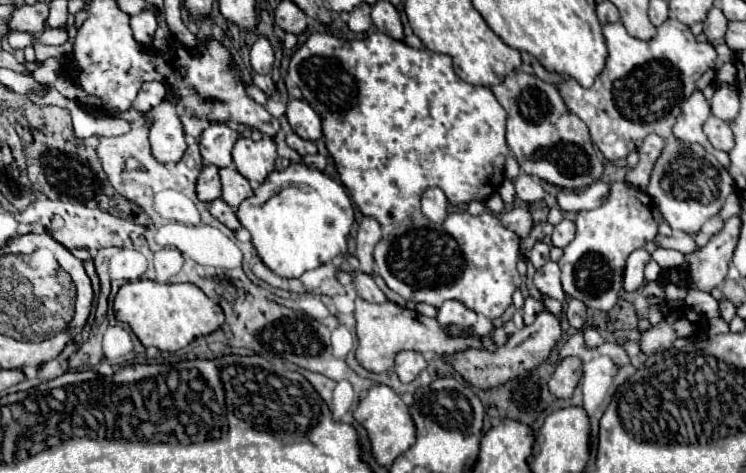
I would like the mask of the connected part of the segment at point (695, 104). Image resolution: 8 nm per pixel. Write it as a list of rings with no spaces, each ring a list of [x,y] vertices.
[[[696,90],[688,100],[686,104],[682,106],[682,112],[674,124],[674,136],[678,140],[684,140],[684,142],[690,142],[690,144],[700,144],[704,146],[706,152],[710,152],[726,170],[730,166],[730,158],[726,152],[720,152],[716,148],[710,146],[706,134],[702,132],[702,126],[706,122],[706,118],[710,116],[710,104],[706,102],[706,98],[702,96],[700,90]]]

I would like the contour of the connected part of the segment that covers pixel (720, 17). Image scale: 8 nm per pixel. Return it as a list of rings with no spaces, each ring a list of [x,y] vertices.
[[[714,6],[704,20],[704,34],[710,38],[712,44],[718,44],[718,42],[722,42],[722,38],[726,34],[726,26],[728,26],[726,16],[722,14],[722,10],[718,6]]]

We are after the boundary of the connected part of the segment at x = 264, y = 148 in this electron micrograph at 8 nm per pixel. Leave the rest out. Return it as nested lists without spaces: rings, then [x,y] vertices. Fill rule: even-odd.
[[[238,138],[232,150],[236,170],[252,184],[260,186],[268,174],[274,170],[276,142],[272,138],[262,138],[254,142],[252,138]]]

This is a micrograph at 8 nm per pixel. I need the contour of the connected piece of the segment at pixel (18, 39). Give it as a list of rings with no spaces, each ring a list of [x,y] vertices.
[[[10,30],[10,32],[6,34],[6,38],[8,38],[8,44],[10,44],[12,48],[18,48],[18,50],[24,50],[26,46],[32,46],[32,42],[34,42],[34,36],[32,36],[32,34],[28,34],[28,32],[18,32],[18,30]]]

